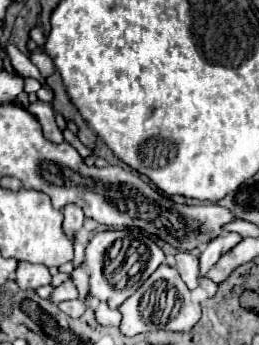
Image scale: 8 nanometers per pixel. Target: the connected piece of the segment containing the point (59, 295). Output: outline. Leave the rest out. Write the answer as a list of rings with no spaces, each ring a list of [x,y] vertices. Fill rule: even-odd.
[[[73,280],[63,282],[59,288],[55,288],[55,292],[53,292],[53,296],[51,296],[51,300],[53,300],[55,304],[59,304],[59,302],[63,302],[63,300],[73,300],[73,298],[77,298],[77,288],[75,288]]]

